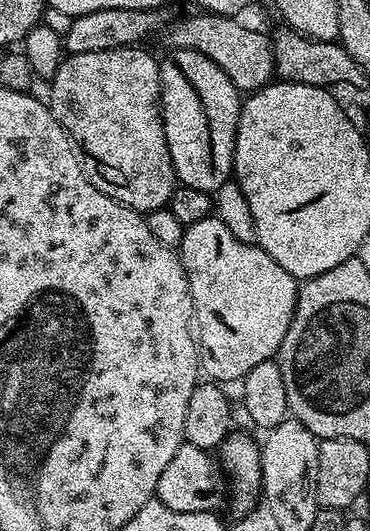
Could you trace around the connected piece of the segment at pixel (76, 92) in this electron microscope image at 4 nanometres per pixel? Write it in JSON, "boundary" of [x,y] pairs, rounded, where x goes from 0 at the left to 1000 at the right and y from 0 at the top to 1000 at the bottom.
{"boundary":[[[378,85],[324,87],[278,98],[224,98],[184,104],[130,156],[132,209],[214,284],[219,315],[241,345],[268,362],[308,373],[373,399],[441,395],[481,350],[478,328],[462,309],[451,256],[435,222],[435,121]]]}

